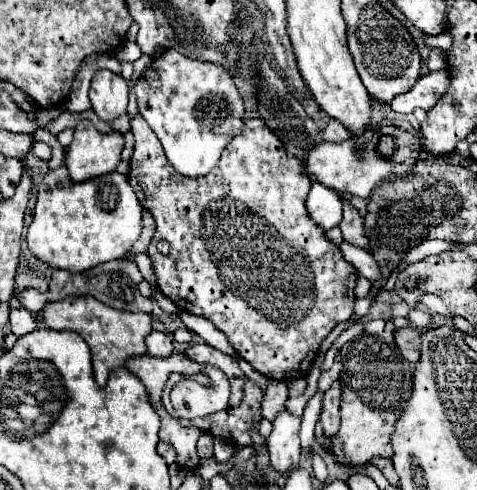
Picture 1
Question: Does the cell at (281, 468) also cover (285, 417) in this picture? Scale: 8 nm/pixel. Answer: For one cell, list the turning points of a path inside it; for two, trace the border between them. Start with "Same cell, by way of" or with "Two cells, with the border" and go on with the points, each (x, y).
Same cell, by way of (280, 449)

